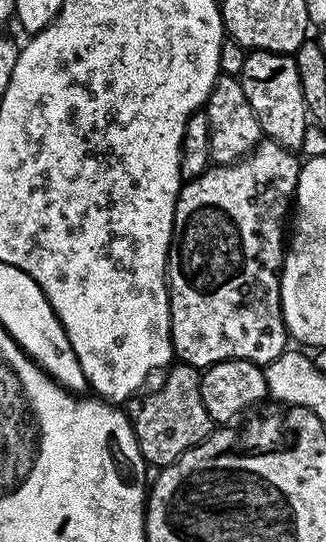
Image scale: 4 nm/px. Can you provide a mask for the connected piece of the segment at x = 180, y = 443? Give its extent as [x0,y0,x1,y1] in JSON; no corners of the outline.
[126,362,214,470]

